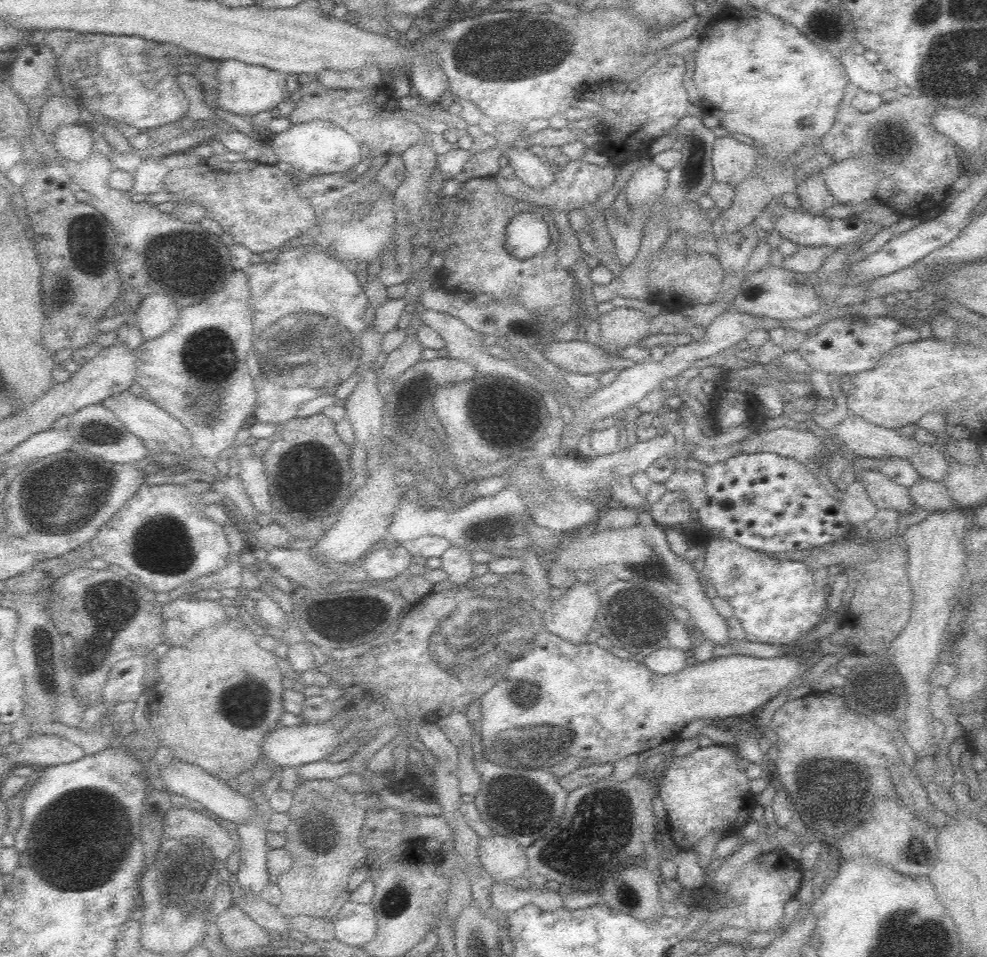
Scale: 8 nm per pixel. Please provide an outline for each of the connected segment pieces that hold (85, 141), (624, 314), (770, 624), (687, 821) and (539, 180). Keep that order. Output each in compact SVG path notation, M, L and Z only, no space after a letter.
M80 122L63 124L54 134L54 146L62 158L88 158L92 152L90 128Z
M615 307L612 311L599 315L600 328L596 345L608 356L620 357L624 348L639 345L642 338L651 334L649 324L652 318L639 309Z
M715 538L703 549L705 563L699 569L700 577L733 607L733 616L744 624L745 638L749 642L788 648L807 638L824 620L828 589L816 586L815 570L811 566L794 560L782 562L728 539Z
M727 745L698 747L684 758L673 758L659 771L659 797L667 812L667 830L680 849L693 849L711 832L734 832L746 824L756 805L744 770L738 768L738 756Z
M512 146L504 154L522 184L542 190L554 182L556 168L545 158L532 154L530 149Z

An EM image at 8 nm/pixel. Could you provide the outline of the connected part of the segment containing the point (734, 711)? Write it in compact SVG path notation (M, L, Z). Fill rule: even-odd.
M540 630L535 636L534 648L520 660L514 660L506 678L504 680L498 680L489 691L486 691L486 695L482 696L479 700L481 708L481 737L480 742L483 745L484 759L486 761L496 763L498 765L515 768L520 767L523 769L541 769L549 770L554 764L558 764L567 757L576 757L583 763L591 761L593 764L606 765L609 763L615 763L620 760L624 760L627 756L632 754L640 754L641 752L650 751L652 748L658 748L660 744L671 742L674 738L679 736L682 728L694 720L716 720L716 718L728 718L728 716L748 716L748 714L758 714L760 708L768 703L770 699L773 699L780 693L785 693L798 678L804 678L807 676L809 667L806 662L802 662L799 658L792 658L788 653L784 656L778 656L776 658L755 658L752 656L740 656L740 654L720 654L717 652L707 662L700 662L693 665L686 665L684 670L676 672L676 674L656 674L656 672L650 672L646 668L644 662L638 662L636 660L626 660L626 658L618 658L614 654L610 654L608 650L604 650L601 646L598 646L596 642L582 642L582 644L575 644L570 640L563 640L560 636Z

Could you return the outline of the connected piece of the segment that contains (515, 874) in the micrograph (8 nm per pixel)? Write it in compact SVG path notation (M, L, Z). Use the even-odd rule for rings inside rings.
M492 832L489 836L480 837L478 857L480 857L483 872L490 875L494 882L504 883L509 882L511 879L515 880L522 876L522 874L529 874L527 856L524 850L525 849L520 846L520 843L518 843L516 839Z

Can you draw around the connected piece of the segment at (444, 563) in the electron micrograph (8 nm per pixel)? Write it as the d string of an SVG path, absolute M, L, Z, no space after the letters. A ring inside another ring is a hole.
M451 545L440 557L440 568L445 570L448 580L457 588L468 582L470 578L475 578L472 570L476 564L471 560L470 554L471 552L464 547Z

